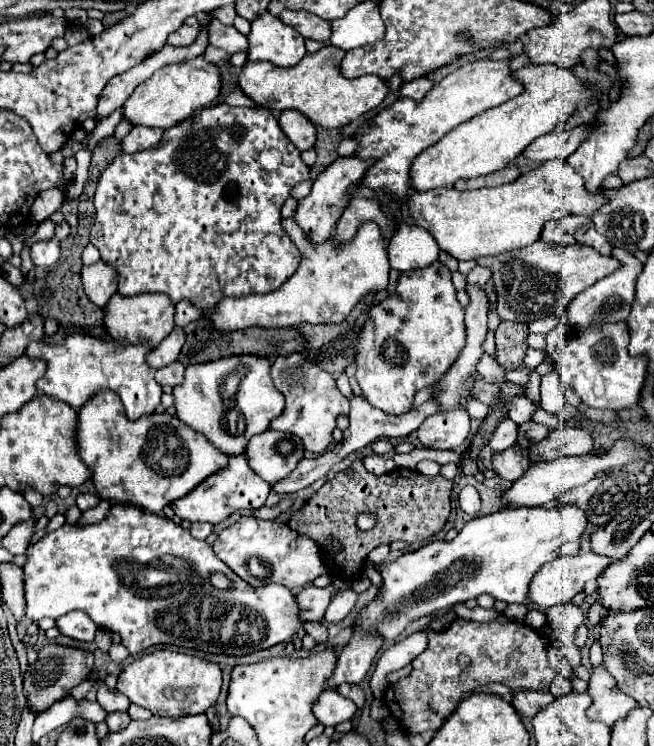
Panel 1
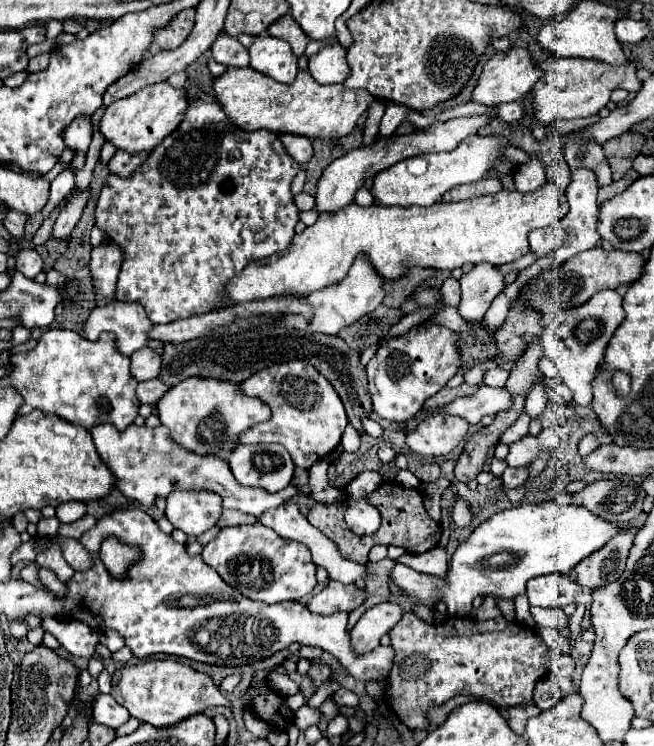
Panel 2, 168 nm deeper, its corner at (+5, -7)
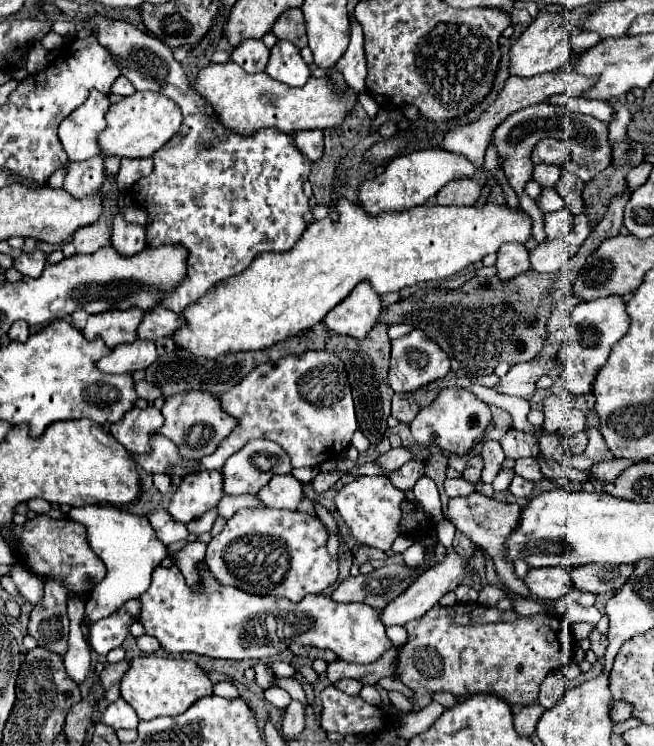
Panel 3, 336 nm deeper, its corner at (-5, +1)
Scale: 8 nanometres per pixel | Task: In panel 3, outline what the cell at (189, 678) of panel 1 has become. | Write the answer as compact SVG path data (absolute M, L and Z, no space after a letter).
M158 655L132 659L132 665L128 673L122 677L120 685L120 697L128 705L132 705L132 709L142 721L152 721L162 715L176 717L206 695L212 695L212 681L196 663L174 657L158 657Z

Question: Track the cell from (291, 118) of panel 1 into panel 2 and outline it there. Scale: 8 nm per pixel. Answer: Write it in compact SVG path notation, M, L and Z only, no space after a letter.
M280 135L280 141L302 167L312 159L312 141L304 139L304 135Z

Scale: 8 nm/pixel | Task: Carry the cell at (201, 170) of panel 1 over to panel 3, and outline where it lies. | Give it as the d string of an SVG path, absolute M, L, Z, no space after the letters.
M68 11L66 15L88 25L88 29L96 35L98 43L110 49L112 59L120 67L122 75L132 81L136 91L160 91L162 95L178 103L184 115L178 135L174 135L174 139L170 139L166 147L158 149L152 155L154 171L148 177L142 177L130 189L134 201L148 213L148 245L158 247L166 243L182 243L190 251L188 277L162 301L162 305L174 313L182 313L192 301L198 301L212 285L242 273L260 253L290 251L306 229L302 215L310 207L308 197L302 193L302 185L306 183L312 167L312 161L298 151L294 139L276 129L264 129L254 133L252 137L242 137L222 127L220 121L214 117L212 109L206 105L206 101L200 95L196 95L194 87L186 81L180 63L172 57L172 49L160 39L140 31L136 25L120 19L110 19L98 13L88 15L80 11Z

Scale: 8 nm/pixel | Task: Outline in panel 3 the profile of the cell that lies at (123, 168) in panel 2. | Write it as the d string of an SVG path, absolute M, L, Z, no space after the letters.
M122 159L118 171L118 187L120 191L130 189L138 179L152 173L152 159Z

